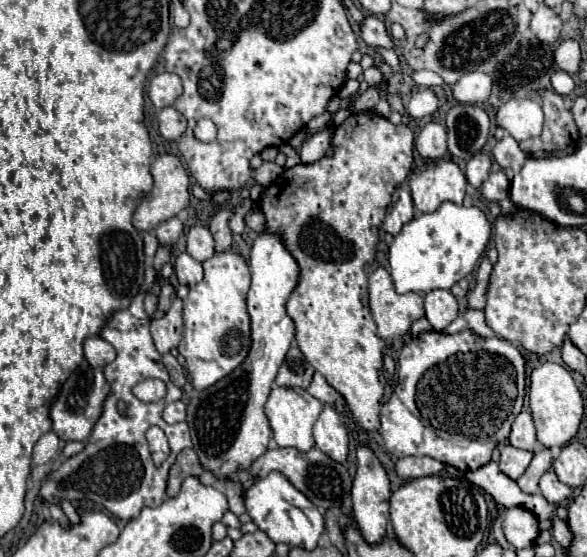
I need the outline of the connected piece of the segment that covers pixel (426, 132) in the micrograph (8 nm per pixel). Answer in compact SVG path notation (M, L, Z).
M432 121L426 127L422 127L420 135L416 137L416 151L424 157L424 159L442 159L448 151L446 145L446 129Z

